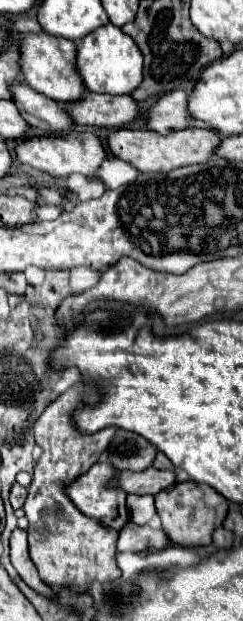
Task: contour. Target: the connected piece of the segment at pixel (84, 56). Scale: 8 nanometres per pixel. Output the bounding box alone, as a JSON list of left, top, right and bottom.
[75,24,143,96]

